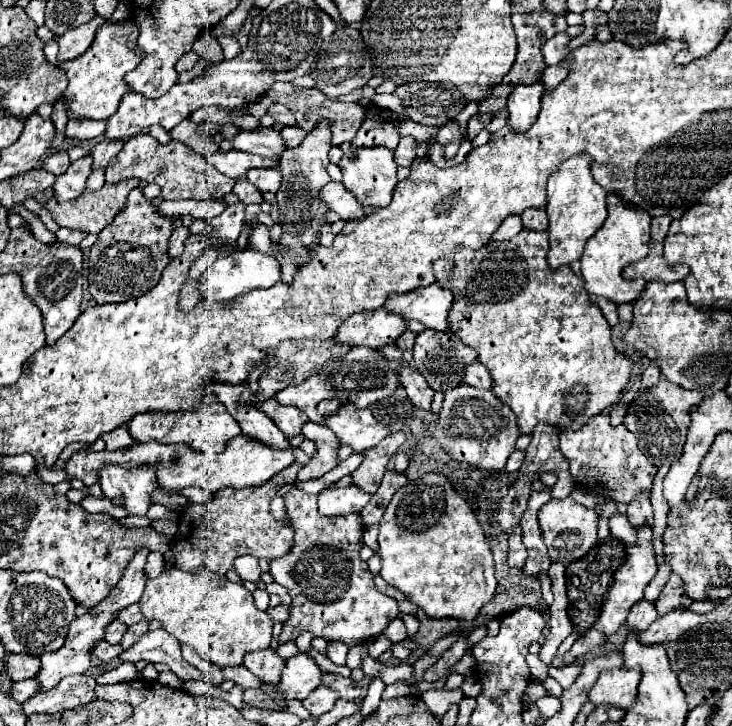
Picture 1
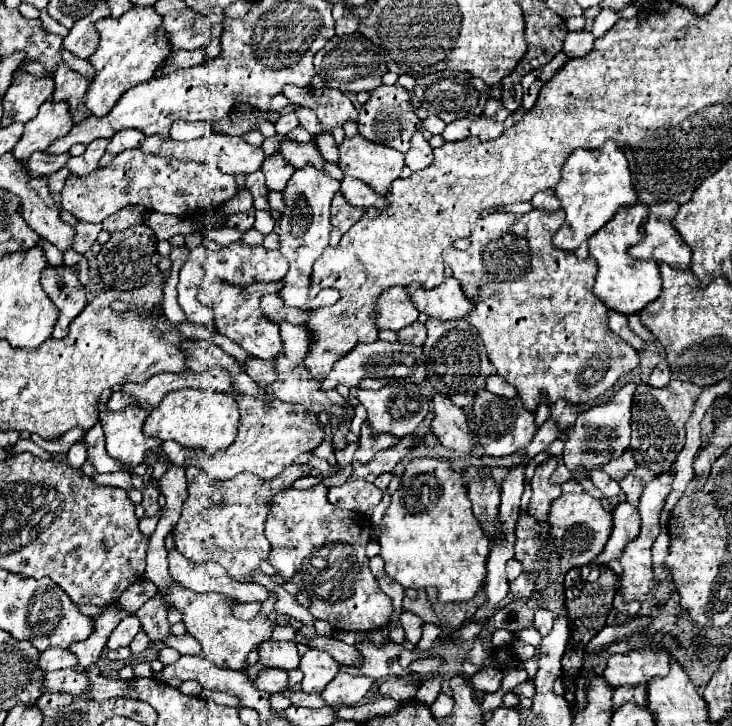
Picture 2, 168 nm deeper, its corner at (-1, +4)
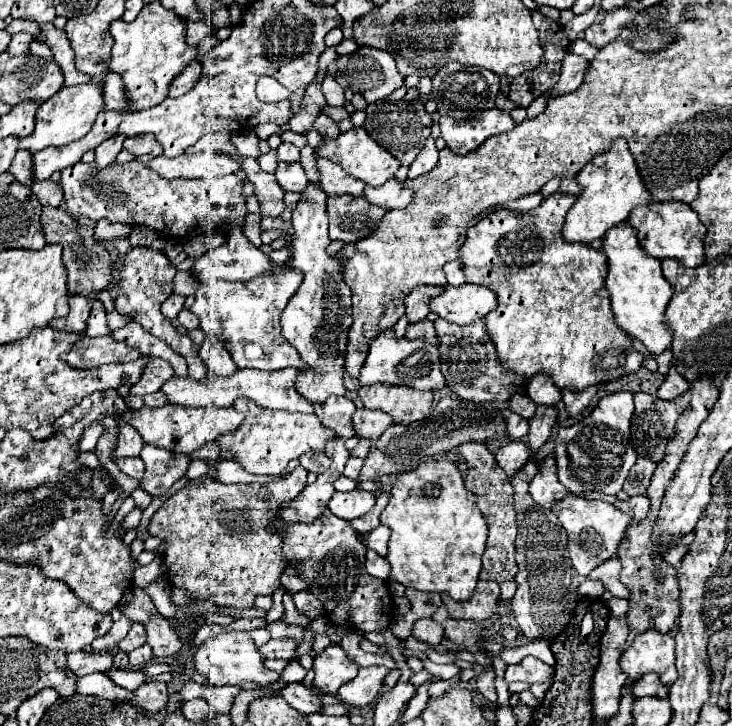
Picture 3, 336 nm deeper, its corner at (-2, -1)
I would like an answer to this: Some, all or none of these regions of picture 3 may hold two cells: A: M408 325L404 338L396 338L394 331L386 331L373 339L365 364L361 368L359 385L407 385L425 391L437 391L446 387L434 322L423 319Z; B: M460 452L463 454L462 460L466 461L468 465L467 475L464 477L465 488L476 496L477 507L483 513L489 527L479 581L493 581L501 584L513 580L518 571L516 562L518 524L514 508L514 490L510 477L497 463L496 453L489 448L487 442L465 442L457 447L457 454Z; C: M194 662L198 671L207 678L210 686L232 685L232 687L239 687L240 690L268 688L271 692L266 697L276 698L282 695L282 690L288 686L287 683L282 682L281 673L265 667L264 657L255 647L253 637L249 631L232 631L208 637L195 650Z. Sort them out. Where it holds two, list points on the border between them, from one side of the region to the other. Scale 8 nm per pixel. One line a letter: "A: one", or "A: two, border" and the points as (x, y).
A: two, border (404, 337), (408, 339), (420, 338), (437, 345)
B: one
C: one

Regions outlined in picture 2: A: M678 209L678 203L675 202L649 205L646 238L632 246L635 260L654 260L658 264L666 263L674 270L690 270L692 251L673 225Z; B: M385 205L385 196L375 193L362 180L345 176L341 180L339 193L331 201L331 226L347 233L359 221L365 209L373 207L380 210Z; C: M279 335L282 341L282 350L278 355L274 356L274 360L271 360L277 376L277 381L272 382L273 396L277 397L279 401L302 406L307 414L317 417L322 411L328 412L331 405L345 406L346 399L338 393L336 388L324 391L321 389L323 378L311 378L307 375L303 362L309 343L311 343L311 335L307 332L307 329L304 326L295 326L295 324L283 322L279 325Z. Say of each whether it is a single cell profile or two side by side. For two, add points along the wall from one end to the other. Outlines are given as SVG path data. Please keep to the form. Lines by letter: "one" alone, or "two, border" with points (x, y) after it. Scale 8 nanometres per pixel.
A: one
B: two, border (339, 191), (351, 206), (358, 206), (364, 209)
C: one

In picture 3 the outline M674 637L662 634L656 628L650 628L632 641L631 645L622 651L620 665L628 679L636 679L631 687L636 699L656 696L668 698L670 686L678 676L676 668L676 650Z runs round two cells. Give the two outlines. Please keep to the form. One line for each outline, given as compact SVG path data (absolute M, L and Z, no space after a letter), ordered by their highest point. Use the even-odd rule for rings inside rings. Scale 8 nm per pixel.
M650 628L632 641L622 651L620 665L628 679L640 679L644 674L655 672L666 686L673 685L676 676L676 650L674 637Z
M650 672L635 681L635 684L631 687L631 691L634 693L636 699L652 696L668 698L670 687L663 684L659 674Z

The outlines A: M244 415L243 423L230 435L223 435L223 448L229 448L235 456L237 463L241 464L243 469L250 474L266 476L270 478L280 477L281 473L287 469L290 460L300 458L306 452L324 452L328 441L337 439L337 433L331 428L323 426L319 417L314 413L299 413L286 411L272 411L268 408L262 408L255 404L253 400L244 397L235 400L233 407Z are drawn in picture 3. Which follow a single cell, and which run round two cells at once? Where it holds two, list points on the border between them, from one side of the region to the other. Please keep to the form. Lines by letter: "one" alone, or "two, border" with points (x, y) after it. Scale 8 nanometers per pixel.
A: one

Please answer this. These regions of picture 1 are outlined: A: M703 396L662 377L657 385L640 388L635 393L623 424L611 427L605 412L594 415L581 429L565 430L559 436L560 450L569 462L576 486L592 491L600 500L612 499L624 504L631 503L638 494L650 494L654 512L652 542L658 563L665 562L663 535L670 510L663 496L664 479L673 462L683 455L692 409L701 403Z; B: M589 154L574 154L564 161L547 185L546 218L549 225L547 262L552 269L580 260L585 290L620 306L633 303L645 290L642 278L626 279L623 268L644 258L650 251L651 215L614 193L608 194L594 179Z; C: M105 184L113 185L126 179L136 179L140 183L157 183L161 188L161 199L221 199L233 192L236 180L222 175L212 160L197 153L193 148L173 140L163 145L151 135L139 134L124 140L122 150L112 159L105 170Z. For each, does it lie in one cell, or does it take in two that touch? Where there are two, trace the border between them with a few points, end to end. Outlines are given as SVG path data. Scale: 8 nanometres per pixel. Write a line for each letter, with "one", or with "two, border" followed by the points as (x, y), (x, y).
A: two, border (624, 423), (624, 426), (634, 436), (639, 449), (656, 467), (656, 473), (649, 493)
B: two, border (608, 194), (606, 203), (607, 216), (600, 227), (585, 243), (580, 260)
C: one

